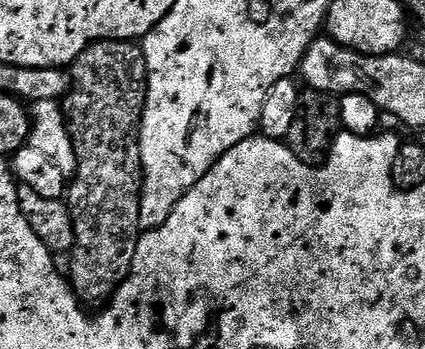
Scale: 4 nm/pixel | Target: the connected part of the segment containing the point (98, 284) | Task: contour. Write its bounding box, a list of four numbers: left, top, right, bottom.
[62,40,148,305]

